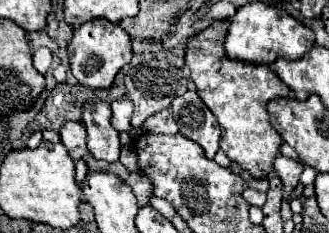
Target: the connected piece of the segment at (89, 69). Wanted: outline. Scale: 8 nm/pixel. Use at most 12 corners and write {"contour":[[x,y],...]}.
{"contour":[[108,19],[74,29],[78,83],[108,89],[132,59],[130,35]]}

